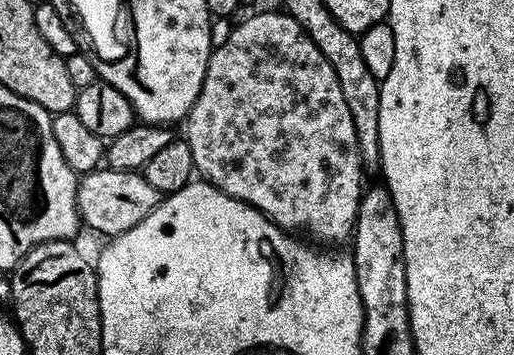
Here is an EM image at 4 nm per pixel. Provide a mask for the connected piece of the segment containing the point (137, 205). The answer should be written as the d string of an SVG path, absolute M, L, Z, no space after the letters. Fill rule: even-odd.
M89 171L80 178L77 189L77 209L82 226L100 231L103 237L114 237L133 229L133 225L145 221L160 202L160 191L153 189L139 171Z

